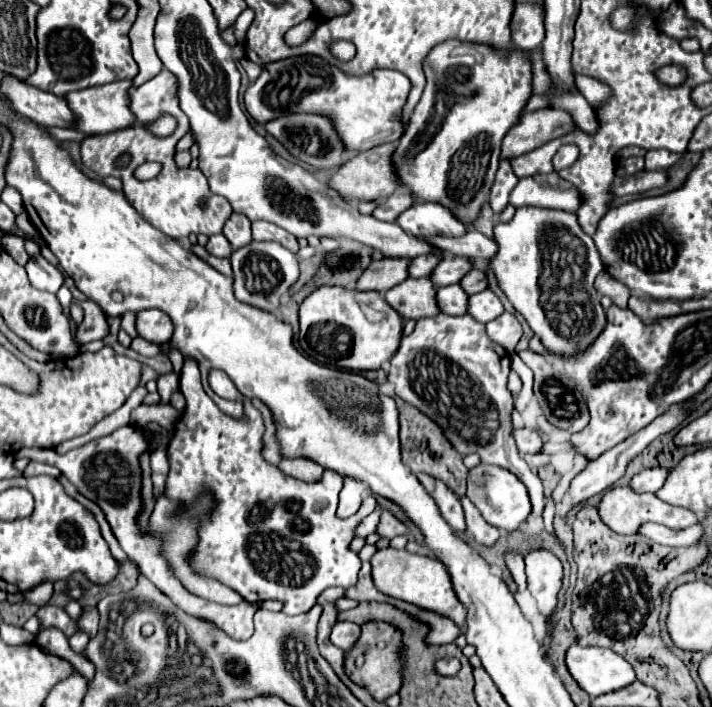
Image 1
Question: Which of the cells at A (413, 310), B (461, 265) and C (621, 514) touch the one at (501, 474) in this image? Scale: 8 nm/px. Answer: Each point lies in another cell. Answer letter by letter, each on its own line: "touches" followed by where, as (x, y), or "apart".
A: apart
B: apart
C: apart

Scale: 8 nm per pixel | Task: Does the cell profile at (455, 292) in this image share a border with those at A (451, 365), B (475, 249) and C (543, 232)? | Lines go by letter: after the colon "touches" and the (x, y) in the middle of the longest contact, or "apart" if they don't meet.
A: touches (453, 315)
B: apart
C: apart

